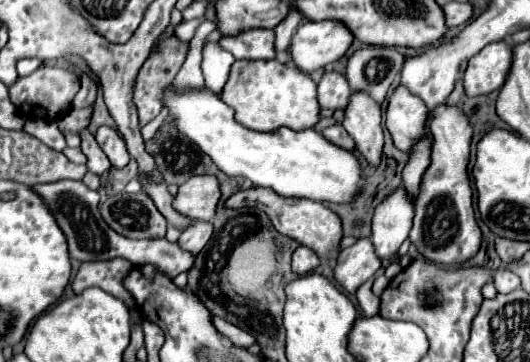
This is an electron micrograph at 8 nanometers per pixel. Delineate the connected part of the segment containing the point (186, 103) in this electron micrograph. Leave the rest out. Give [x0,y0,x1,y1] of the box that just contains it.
[163,88,363,204]

